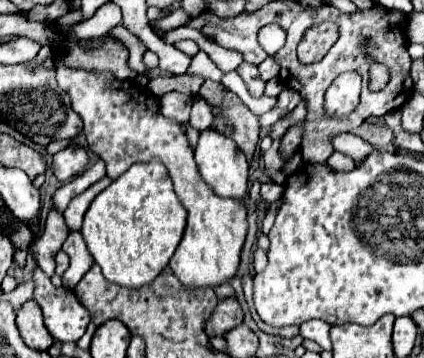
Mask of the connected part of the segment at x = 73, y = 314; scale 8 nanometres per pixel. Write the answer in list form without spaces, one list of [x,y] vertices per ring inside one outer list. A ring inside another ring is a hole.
[[[40,268],[34,270],[34,282],[34,300],[42,308],[48,332],[58,342],[78,342],[90,322],[88,310],[72,290],[52,286],[50,278],[46,278]]]

